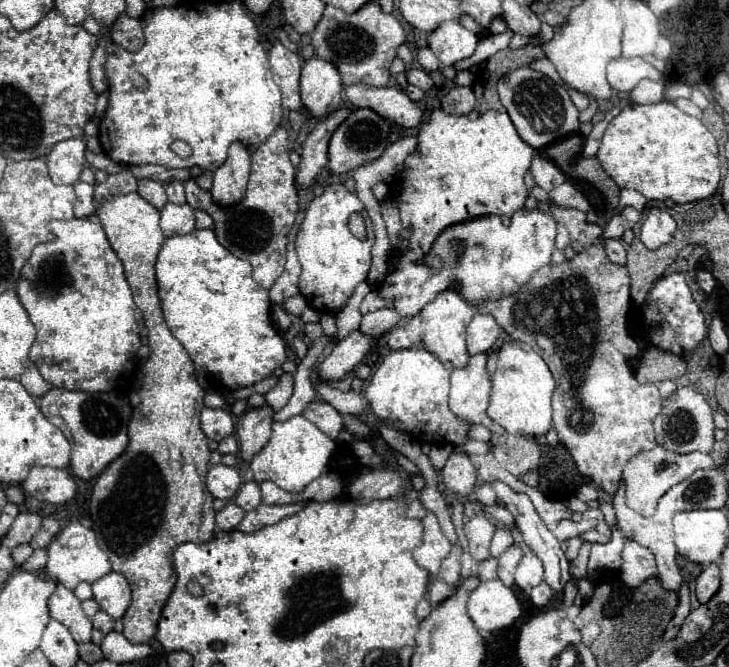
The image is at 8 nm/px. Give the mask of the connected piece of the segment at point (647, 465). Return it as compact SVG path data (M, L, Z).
M655 446L653 450L639 452L623 468L623 486L625 486L627 506L631 510L643 514L643 516L653 516L659 498L669 488L673 488L675 484L679 484L685 478L689 478L695 470L709 468L709 466L711 466L711 458L709 458L709 454L703 454L703 452L677 454L677 452L667 452L663 446Z

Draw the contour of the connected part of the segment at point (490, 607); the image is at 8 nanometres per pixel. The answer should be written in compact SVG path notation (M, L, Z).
M501 580L481 582L469 596L469 616L483 636L511 626L521 616L521 602Z

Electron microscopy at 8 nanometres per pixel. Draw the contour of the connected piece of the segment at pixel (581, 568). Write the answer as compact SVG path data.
M583 544L581 546L581 550L579 550L579 556L571 562L571 568L569 568L569 572L571 572L571 576L573 578L585 578L587 576L587 560L589 560L589 550L591 550L591 544Z

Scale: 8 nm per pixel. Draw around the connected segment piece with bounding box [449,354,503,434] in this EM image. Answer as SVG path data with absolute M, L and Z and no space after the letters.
M477 354L463 364L463 368L453 368L451 372L451 394L449 408L465 418L471 424L483 424L491 432L503 432L501 426L495 426L487 416L489 392L491 392L491 374L487 368L489 354Z

